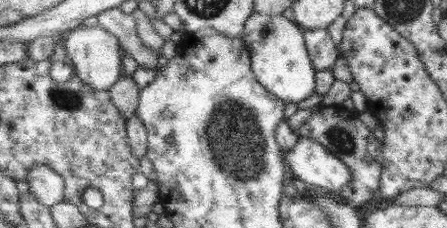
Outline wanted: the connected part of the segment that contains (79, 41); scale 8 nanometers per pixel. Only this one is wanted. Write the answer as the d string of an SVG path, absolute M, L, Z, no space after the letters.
M99 25L93 28L77 27L69 32L64 40L67 44L68 56L71 56L71 64L74 73L96 90L112 90L116 84L124 77L122 58L124 50L119 44L119 39L108 30Z

